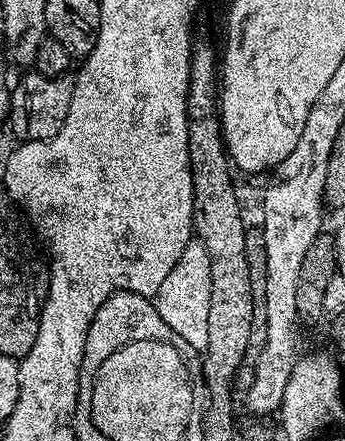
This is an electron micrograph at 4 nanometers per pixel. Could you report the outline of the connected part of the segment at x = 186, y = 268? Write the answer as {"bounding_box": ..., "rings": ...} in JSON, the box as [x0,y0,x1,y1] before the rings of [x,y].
{"bounding_box":[156,240,212,351],"rings":[[[191,240],[184,248],[180,260],[176,260],[176,268],[168,272],[167,278],[157,283],[158,298],[156,305],[160,312],[160,320],[172,328],[184,340],[188,340],[190,350],[205,351],[208,344],[208,308],[212,304],[212,264],[208,260],[208,252],[204,244]]]}

